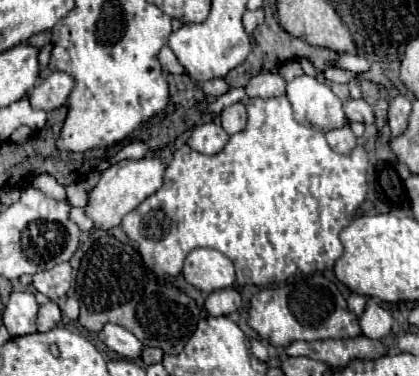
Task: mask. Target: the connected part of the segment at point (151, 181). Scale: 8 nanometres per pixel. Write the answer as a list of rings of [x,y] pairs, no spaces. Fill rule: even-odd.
[[[148,155],[142,159],[124,159],[108,167],[98,185],[88,193],[90,201],[86,205],[86,215],[96,223],[98,229],[114,229],[120,225],[122,217],[134,211],[146,197],[156,193],[164,185],[166,161],[158,155]]]

